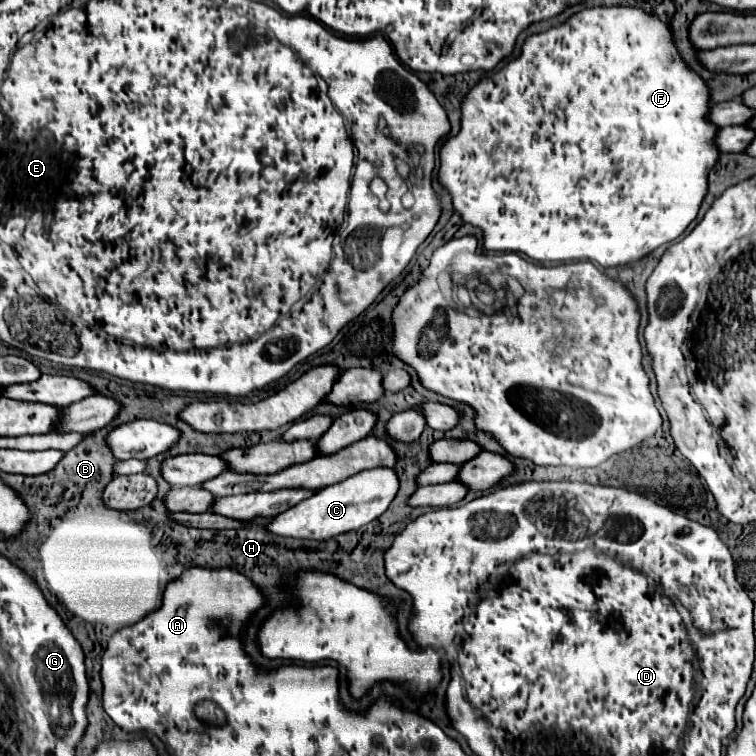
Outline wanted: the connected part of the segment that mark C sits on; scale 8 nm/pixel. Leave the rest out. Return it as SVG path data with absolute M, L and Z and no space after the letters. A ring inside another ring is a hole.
M377 467L373 471L361 471L361 475L353 475L341 483L335 483L333 487L325 487L323 491L317 491L317 495L311 495L309 499L303 499L301 503L273 517L265 529L269 533L295 539L331 539L375 521L395 499L397 491L399 479L393 469Z

